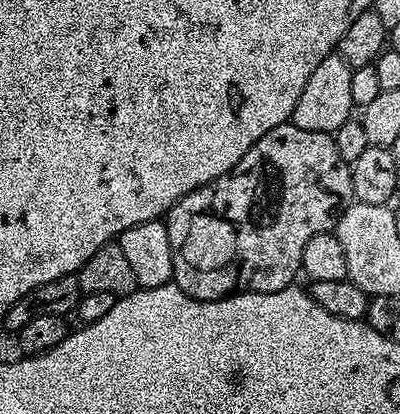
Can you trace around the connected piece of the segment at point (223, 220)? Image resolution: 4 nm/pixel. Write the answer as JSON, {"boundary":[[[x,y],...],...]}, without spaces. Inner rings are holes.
{"boundary":[[[291,122],[274,126],[226,174],[186,194],[166,213],[172,251],[172,280],[195,300],[223,300],[237,292],[277,292],[301,275],[302,250],[314,234],[335,229],[340,213],[353,203],[352,170],[327,132],[302,130]]]}

